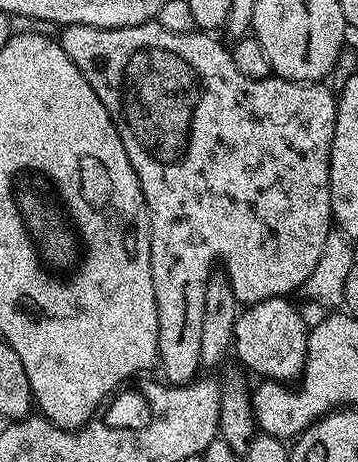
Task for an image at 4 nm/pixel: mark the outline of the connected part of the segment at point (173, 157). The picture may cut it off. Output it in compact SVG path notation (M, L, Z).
M149 23L117 29L66 25L61 33L64 33L58 37L61 47L66 55L70 55L78 71L82 71L86 83L94 87L94 95L98 95L102 107L106 107L110 119L116 124L122 147L126 147L126 155L138 175L150 219L150 279L154 279L154 299L158 303L158 369L164 372L163 380L167 384L188 385L197 380L199 373L196 372L201 372L202 369L202 307L206 299L206 283L217 268L216 261L224 264L221 265L223 272L228 275L228 282L232 284L237 302L250 306L257 301L288 297L295 289L301 290L310 279L318 259L322 258L326 239L334 229L330 203L330 151L334 139L337 94L324 83L287 81L284 77L275 75L250 79L242 75L238 67L234 67L229 46L215 41L212 38L215 36L208 31L171 33L158 23Z

